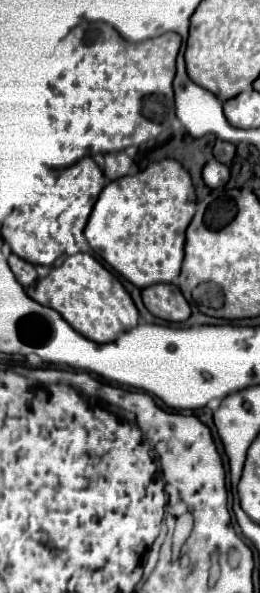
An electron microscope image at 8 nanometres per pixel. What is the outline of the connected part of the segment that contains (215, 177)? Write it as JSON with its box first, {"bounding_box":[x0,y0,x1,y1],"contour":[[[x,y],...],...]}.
{"bounding_box":[203,161,229,189],"contour":[[[209,161],[205,167],[203,167],[203,181],[209,189],[217,189],[217,187],[223,187],[227,181],[229,181],[229,167],[219,163],[219,161]]]}

